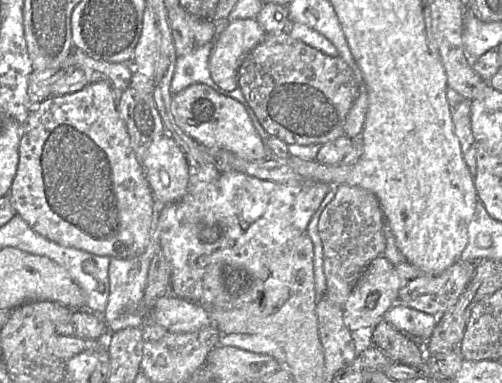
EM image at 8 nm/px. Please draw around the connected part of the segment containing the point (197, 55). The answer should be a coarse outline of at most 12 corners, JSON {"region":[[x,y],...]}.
{"region":[[216,40],[177,55],[172,94],[206,84],[244,104],[238,91],[213,81],[209,59]]}

